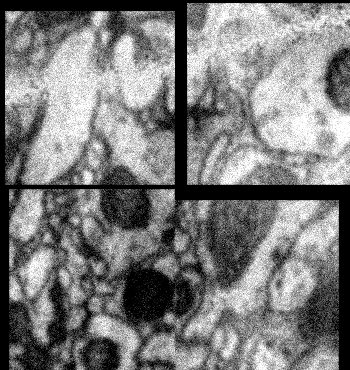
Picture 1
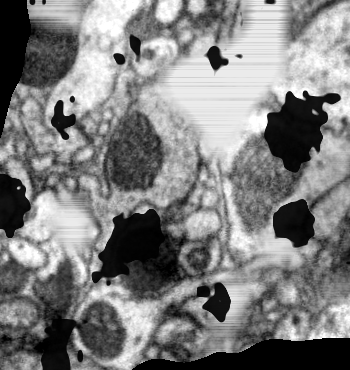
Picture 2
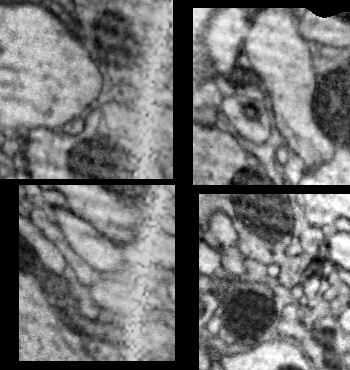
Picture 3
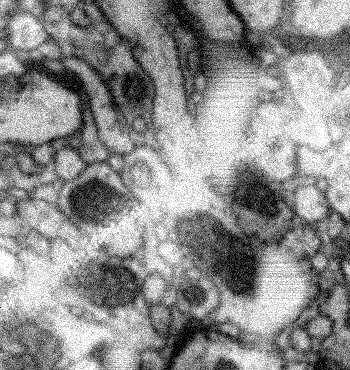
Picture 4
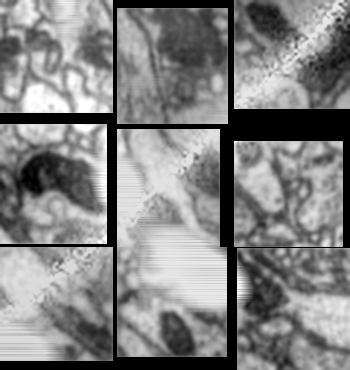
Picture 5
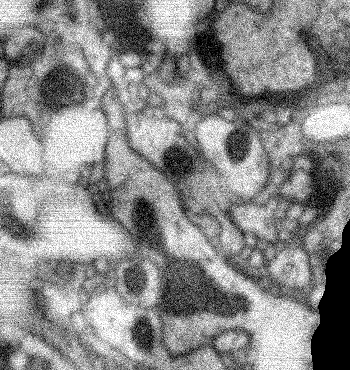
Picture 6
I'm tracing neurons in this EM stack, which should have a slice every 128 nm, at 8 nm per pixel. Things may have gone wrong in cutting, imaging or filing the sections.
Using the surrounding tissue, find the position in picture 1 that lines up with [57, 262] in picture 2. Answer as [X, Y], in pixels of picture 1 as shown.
[55, 302]

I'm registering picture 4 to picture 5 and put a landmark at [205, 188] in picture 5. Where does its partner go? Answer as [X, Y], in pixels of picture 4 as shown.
[241, 195]

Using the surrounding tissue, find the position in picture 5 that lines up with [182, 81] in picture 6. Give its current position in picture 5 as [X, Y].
[215, 68]

